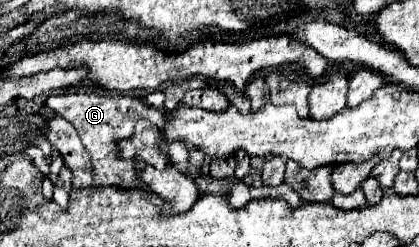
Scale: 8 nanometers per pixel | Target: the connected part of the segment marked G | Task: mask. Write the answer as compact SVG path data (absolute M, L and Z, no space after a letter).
M86 93L56 95L56 97L50 97L50 99L46 101L46 105L48 105L56 115L68 119L68 121L76 127L76 131L78 131L78 135L80 135L84 147L86 147L88 153L90 153L90 163L92 163L92 169L94 169L94 185L96 185L96 187L100 187L100 185L112 185L112 187L144 187L144 189L146 189L146 183L142 183L142 179L138 177L138 171L140 171L146 163L134 161L134 159L128 161L128 159L120 157L120 147L118 147L118 143L120 143L122 139L130 139L130 137L134 135L134 125L136 125L138 119L148 119L148 121L154 123L156 127L164 127L164 109L148 107L144 101L140 101L140 99L134 97L134 95L94 95L94 93L90 93L90 95L86 95Z

